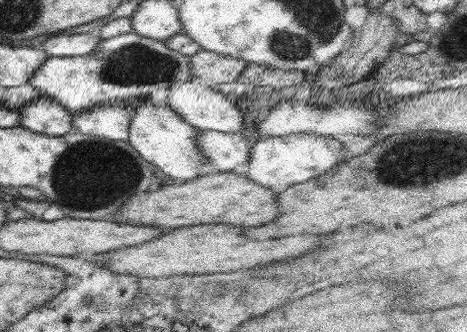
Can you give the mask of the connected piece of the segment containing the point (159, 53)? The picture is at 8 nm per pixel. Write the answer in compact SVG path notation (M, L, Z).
M134 32L125 34L102 40L102 43L88 55L49 57L30 76L27 83L33 85L41 93L41 97L55 99L64 109L76 114L81 110L102 105L102 101L106 103L106 101L116 101L118 97L128 99L134 95L136 97L145 96L156 89L168 89L170 84L186 83L195 79L191 70L190 56L170 50L164 41L144 38Z

